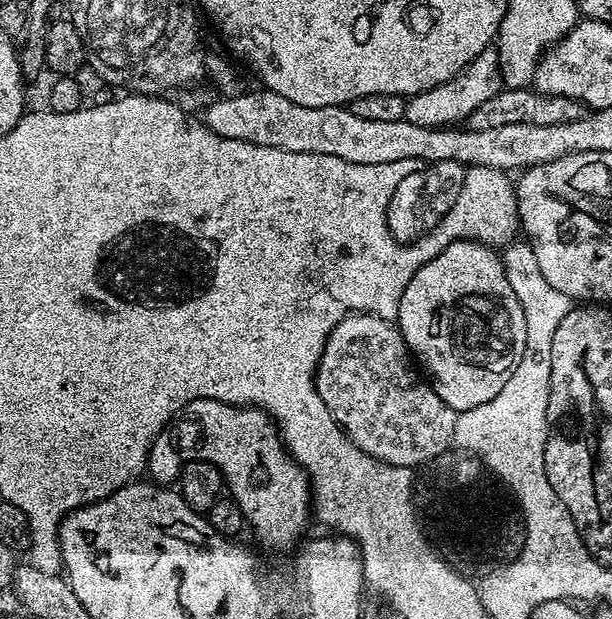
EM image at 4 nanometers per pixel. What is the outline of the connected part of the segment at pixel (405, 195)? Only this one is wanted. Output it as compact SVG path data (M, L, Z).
M454 160L429 163L427 168L421 170L409 173L400 180L386 210L389 230L394 238L403 244L418 241L438 226L440 220L448 214L459 199L460 188L463 187L467 171L462 162Z

